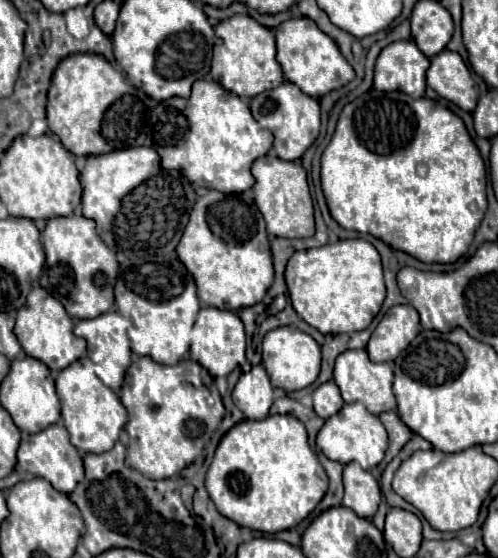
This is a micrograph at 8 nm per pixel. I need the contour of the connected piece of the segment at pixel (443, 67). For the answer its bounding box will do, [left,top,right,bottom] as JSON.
[427,51,477,111]

